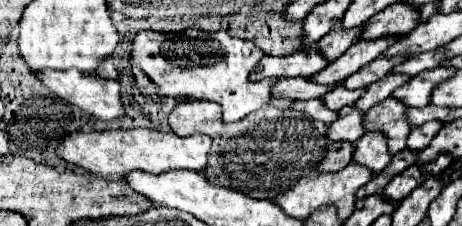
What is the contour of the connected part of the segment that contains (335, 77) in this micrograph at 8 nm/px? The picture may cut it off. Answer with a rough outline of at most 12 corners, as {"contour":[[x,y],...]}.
{"contour":[[400,37],[352,45],[312,81],[344,81],[378,59]]}

